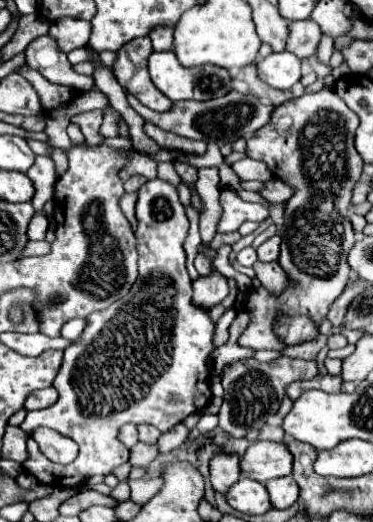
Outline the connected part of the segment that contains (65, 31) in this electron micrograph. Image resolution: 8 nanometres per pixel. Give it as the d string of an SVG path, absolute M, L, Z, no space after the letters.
M60 19L50 23L50 35L58 41L62 51L72 51L76 47L84 47L90 37L90 21L80 19Z

